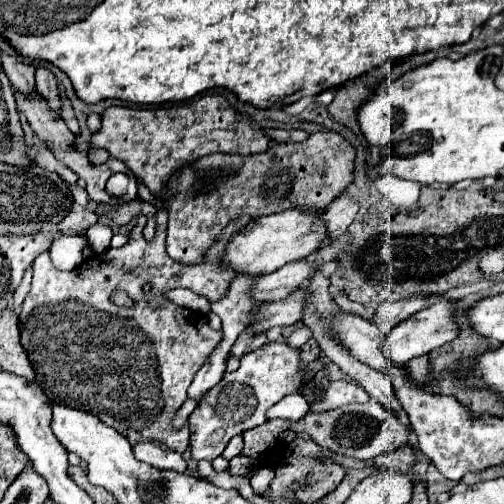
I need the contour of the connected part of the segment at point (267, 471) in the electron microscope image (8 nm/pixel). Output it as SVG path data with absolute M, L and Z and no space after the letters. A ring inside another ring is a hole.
M259 466L259 470L251 476L251 486L253 486L253 492L255 492L255 494L263 494L263 492L269 488L269 484L271 484L273 476L275 476L275 468L269 468L269 466Z

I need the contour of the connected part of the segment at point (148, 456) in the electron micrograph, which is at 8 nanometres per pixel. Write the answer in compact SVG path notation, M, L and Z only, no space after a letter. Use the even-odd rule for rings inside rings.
M143 442L143 444L135 444L133 452L137 460L147 462L157 470L175 470L175 472L187 470L187 462L183 460L183 456L179 452L169 450L165 444Z

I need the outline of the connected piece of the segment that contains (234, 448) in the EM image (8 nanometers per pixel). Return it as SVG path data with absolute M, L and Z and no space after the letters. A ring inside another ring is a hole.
M233 436L233 438L229 440L229 444L227 444L227 448L225 448L223 456L225 456L227 460L231 460L233 456L237 456L237 454L239 454L241 446L243 446L243 438L241 438L241 436Z

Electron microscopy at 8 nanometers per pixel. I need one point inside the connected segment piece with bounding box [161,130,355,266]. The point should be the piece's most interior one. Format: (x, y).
(218, 188)

